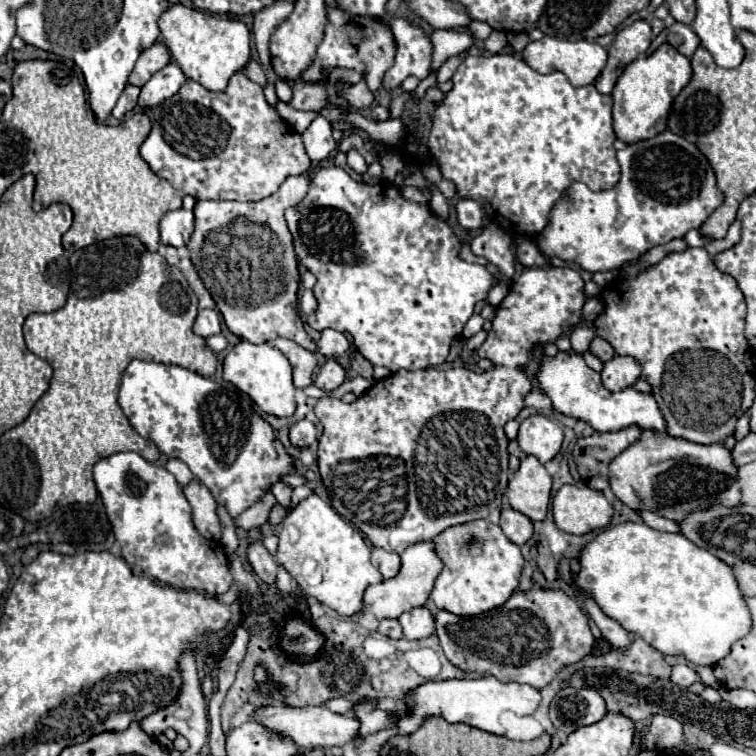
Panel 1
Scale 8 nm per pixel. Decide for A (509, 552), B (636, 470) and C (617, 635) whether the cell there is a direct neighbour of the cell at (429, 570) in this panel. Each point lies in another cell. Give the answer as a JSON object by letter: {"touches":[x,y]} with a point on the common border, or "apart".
{"A":{"touches":[438,573]},"B":"apart","C":"apart"}

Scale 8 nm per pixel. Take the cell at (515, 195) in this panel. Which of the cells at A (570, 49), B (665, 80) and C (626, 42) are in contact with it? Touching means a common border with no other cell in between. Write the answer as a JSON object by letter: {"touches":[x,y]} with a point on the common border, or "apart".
{"A":{"touches":[551,72]},"B":{"touches":[611,116]},"C":{"touches":[600,92]}}

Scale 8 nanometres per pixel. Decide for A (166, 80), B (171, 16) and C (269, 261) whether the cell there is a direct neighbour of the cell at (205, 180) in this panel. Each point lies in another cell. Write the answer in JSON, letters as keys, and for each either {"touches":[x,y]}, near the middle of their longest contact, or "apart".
{"A":{"touches":[170,97]},"B":{"touches":[209,88]},"C":{"touches":[257,200]}}

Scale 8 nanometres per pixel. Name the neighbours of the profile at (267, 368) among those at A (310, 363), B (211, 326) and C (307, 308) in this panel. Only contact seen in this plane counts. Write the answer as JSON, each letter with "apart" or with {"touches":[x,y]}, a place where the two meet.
{"A":{"touches":[288,362]},"B":"apart","C":"apart"}

